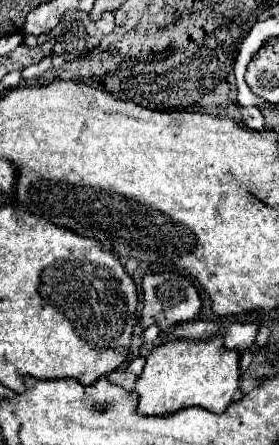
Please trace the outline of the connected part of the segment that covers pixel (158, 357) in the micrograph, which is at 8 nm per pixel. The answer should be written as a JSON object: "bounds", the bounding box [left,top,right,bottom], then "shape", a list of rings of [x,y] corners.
{"bounds":[135,339,239,415],"shape":[[[223,339],[167,341],[147,355],[143,375],[137,379],[135,393],[139,393],[139,413],[167,415],[193,405],[211,413],[223,413],[233,401],[233,393],[239,389],[239,377],[239,351],[227,349]]]}

